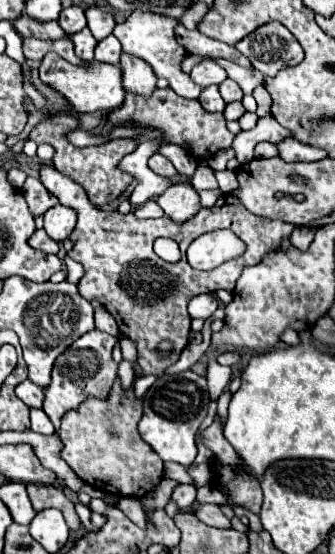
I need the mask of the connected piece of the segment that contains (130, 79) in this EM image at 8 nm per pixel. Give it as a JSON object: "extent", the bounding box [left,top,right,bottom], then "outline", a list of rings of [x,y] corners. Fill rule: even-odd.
{"extent":[120,53,158,95],"outline":[[[122,53],[120,69],[122,69],[122,85],[126,91],[138,95],[150,95],[150,91],[156,89],[158,77],[154,75],[154,71],[144,59]]]}

